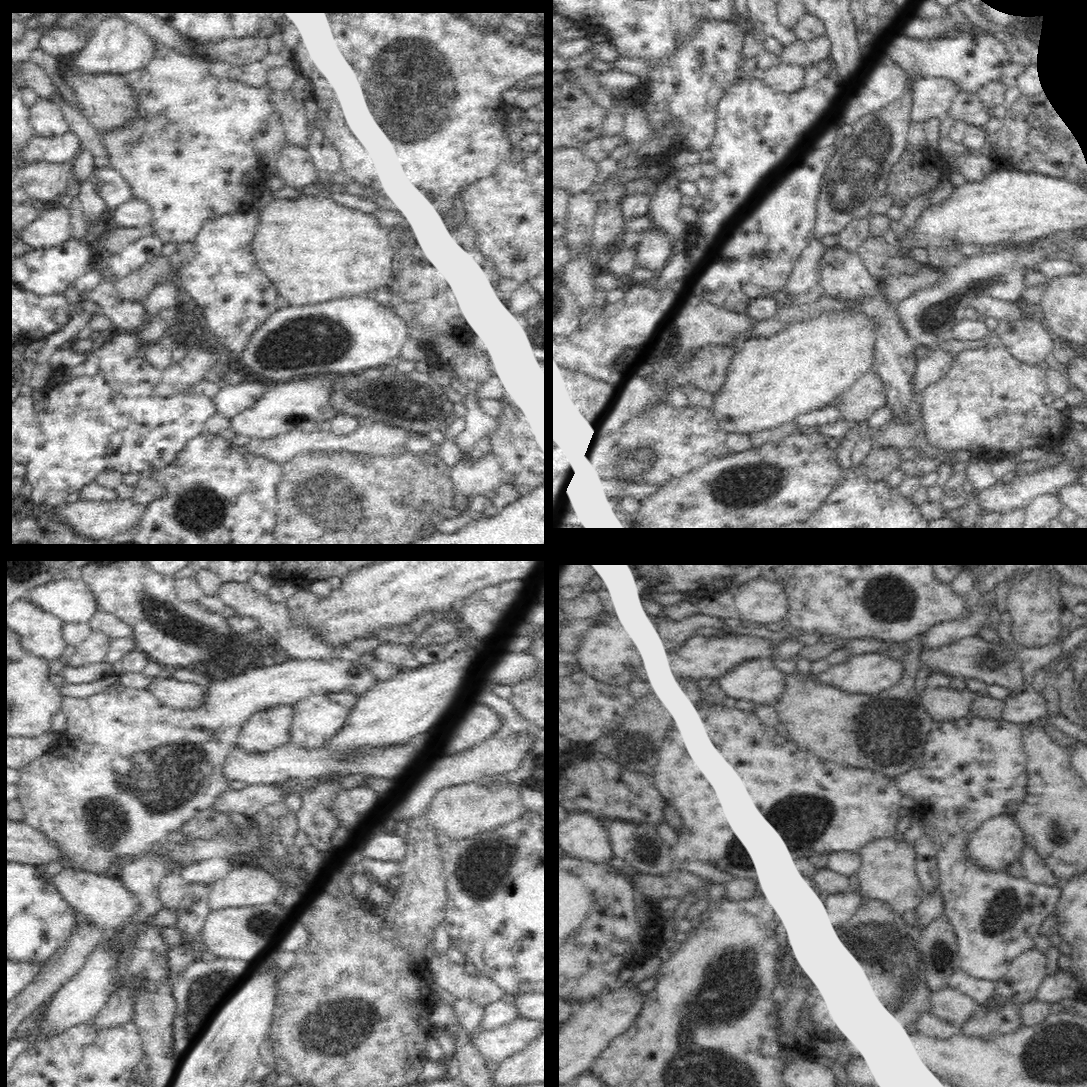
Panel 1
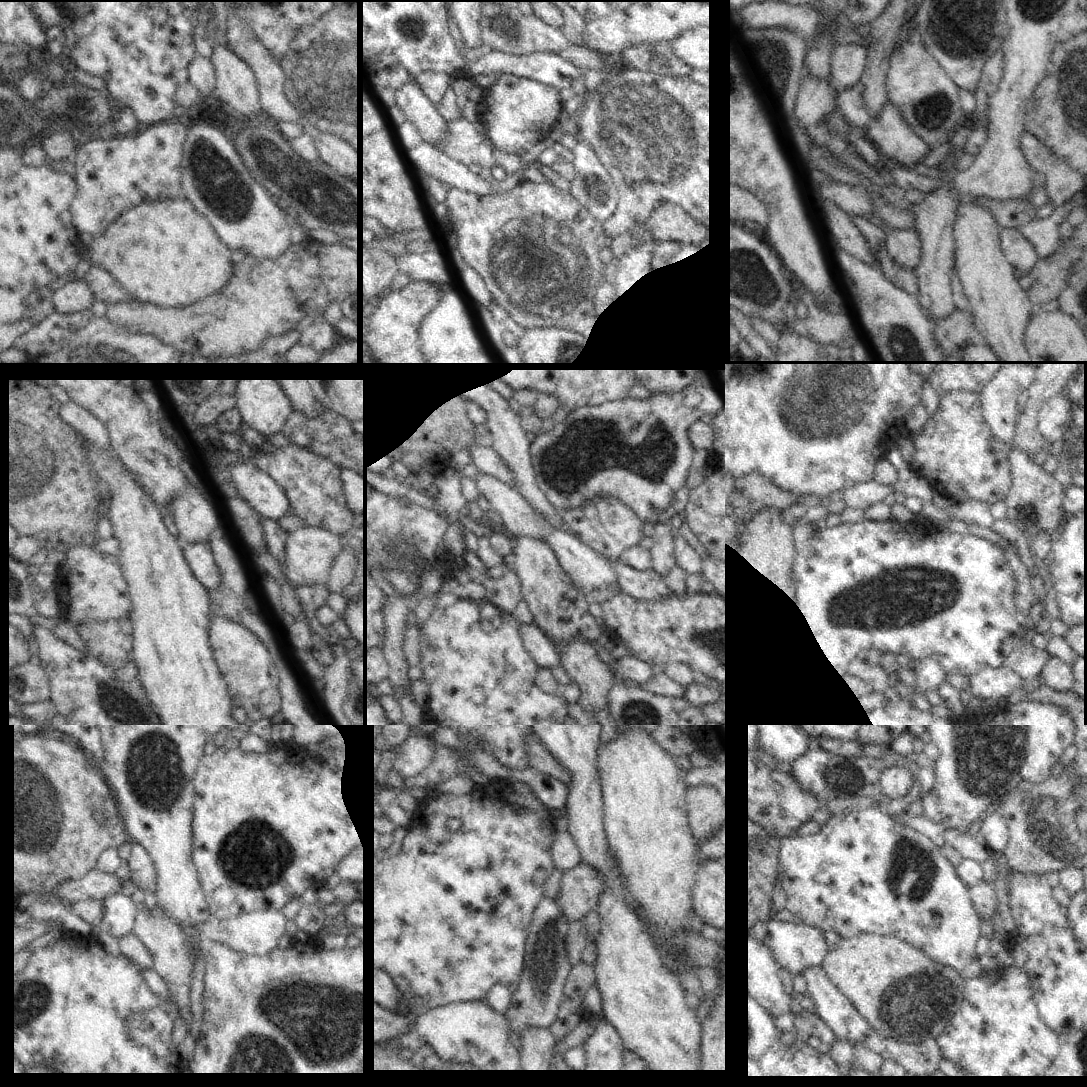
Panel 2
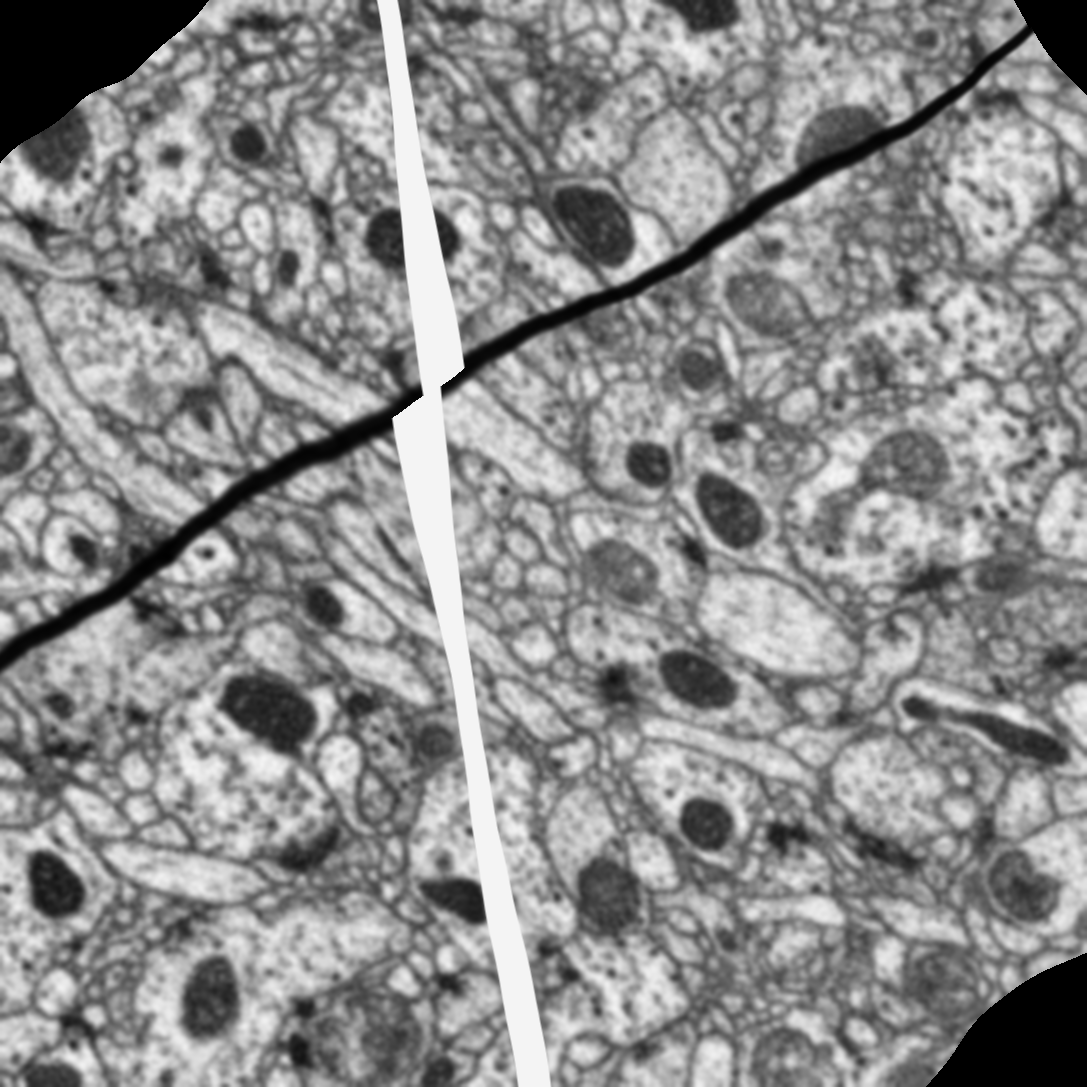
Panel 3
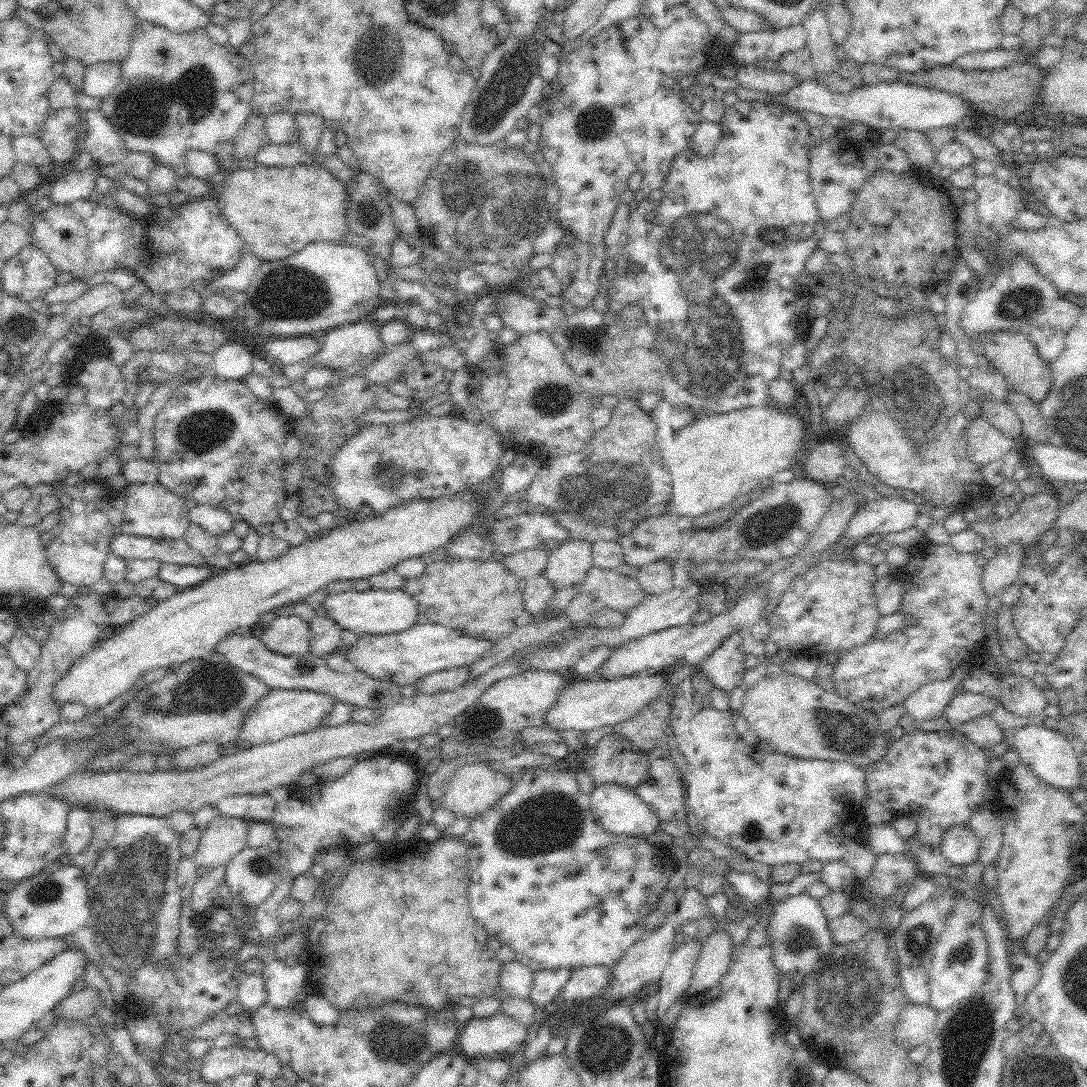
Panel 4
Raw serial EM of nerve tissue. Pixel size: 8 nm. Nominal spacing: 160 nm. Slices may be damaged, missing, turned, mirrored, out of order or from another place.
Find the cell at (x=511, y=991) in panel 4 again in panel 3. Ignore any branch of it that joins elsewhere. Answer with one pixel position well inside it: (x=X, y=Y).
(x=136, y=770)

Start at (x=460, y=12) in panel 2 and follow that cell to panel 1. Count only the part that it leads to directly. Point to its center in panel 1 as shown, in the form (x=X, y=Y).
(x=943, y=632)

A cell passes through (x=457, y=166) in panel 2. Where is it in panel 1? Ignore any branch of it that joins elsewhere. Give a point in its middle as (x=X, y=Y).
(x=1081, y=501)

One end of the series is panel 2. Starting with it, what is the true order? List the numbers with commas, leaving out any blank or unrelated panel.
2, 1, 3, 4

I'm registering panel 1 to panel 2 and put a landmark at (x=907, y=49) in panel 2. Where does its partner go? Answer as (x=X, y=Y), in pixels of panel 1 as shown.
(x=193, y=946)

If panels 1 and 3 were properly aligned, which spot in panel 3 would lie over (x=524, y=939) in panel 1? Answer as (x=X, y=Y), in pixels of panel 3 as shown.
(x=217, y=770)

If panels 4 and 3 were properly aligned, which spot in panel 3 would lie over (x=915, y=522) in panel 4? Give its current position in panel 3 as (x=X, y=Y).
(x=819, y=806)

